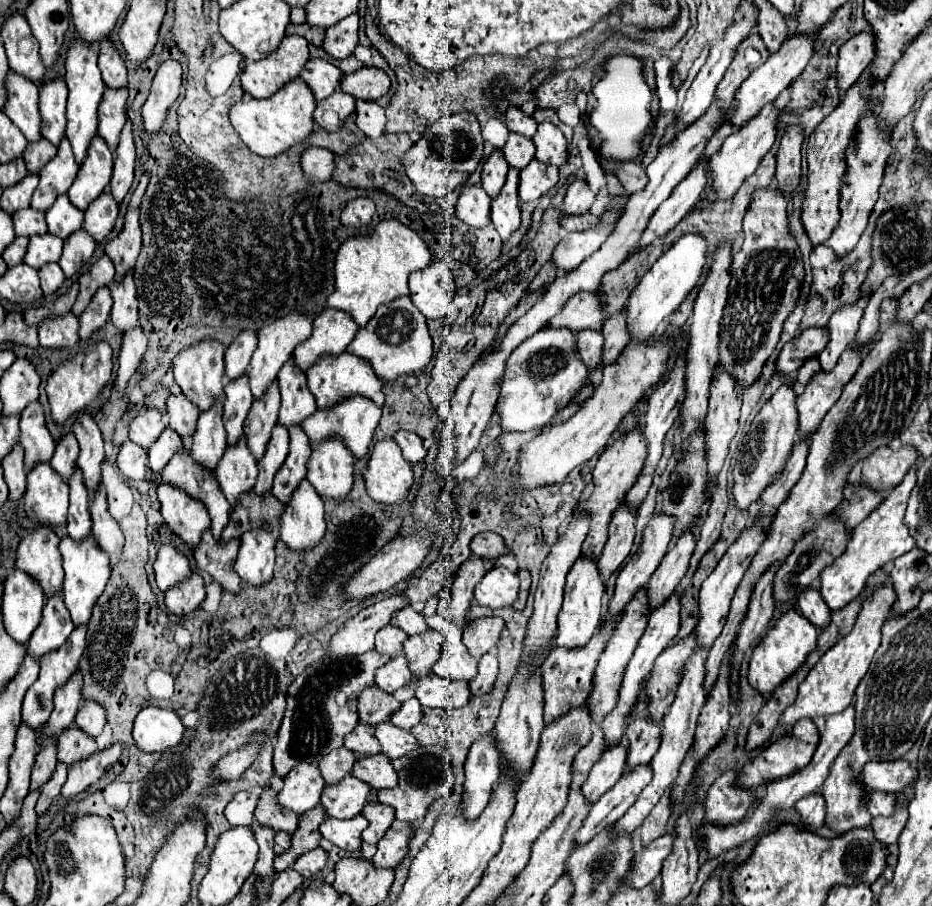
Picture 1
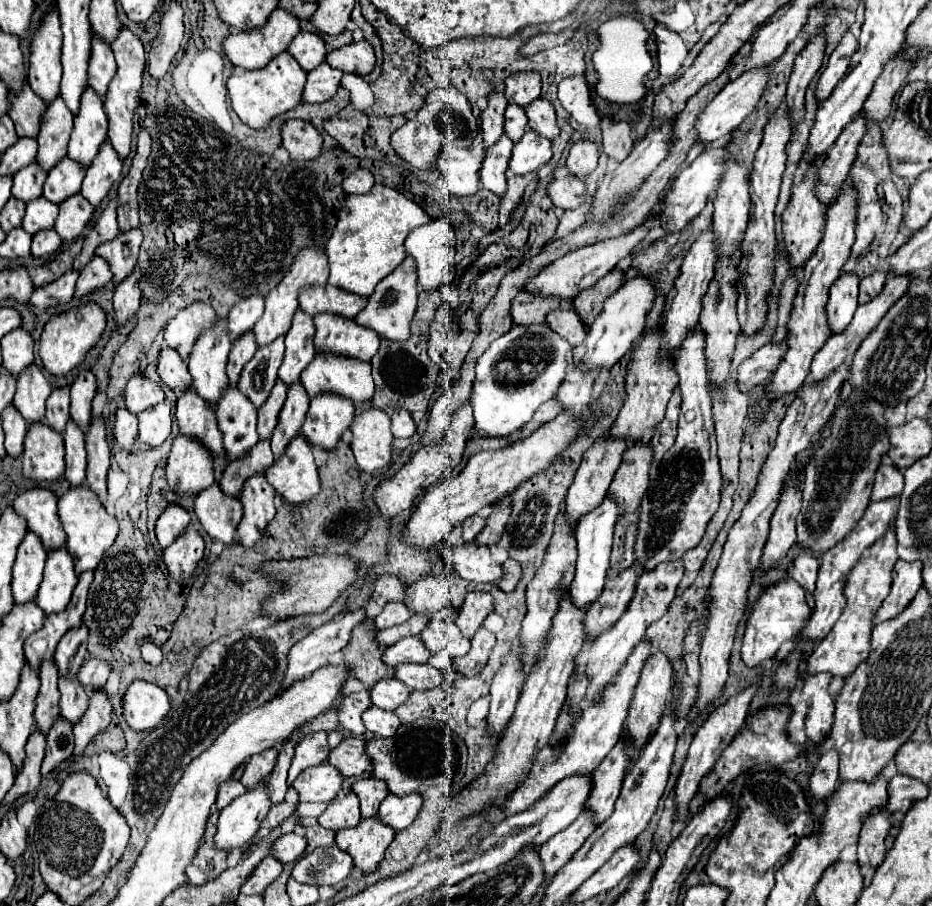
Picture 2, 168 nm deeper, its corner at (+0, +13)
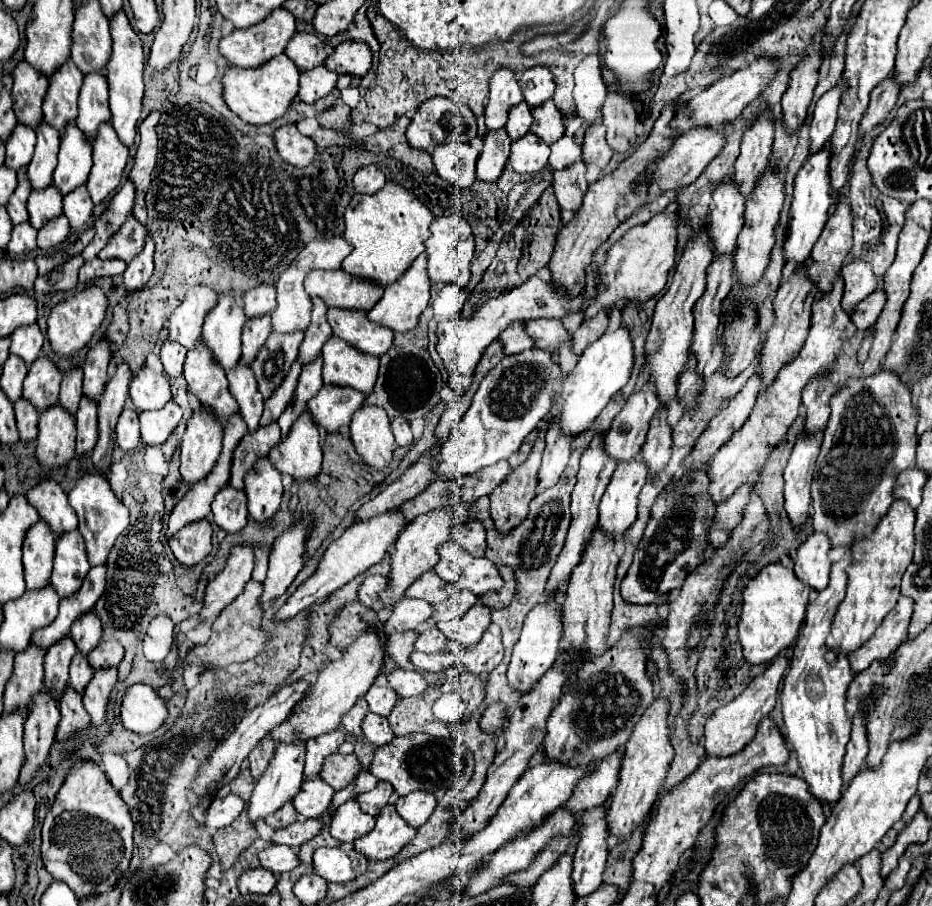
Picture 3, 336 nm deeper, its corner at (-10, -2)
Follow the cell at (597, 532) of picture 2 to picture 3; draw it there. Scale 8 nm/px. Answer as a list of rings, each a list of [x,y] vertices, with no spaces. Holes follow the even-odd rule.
[[[641,460],[629,464],[629,468],[621,468],[621,472],[613,472],[599,504],[597,530],[615,538],[621,536],[635,522],[637,496],[645,480],[645,464],[641,464]]]

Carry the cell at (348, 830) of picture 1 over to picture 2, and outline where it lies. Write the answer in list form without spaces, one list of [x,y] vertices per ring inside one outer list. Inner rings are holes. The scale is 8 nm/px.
[[[351,791],[343,797],[335,797],[325,813],[319,817],[319,825],[325,829],[333,829],[339,831],[343,827],[355,827],[359,825],[361,815],[359,815],[359,799],[357,795]]]

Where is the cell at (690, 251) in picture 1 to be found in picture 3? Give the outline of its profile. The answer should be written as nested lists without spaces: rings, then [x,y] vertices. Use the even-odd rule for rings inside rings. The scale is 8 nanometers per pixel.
[[[619,326],[613,332],[605,332],[597,342],[585,348],[575,370],[571,372],[571,376],[567,376],[559,396],[559,412],[563,412],[563,432],[577,436],[589,430],[589,424],[601,414],[609,398],[627,384],[633,364],[635,352],[629,326]]]

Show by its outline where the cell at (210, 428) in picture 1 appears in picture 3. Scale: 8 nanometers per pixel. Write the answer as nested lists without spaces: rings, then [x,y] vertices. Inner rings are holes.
[[[219,294],[219,302],[203,324],[203,344],[211,350],[213,360],[229,374],[241,358],[241,332],[245,314],[233,294]]]

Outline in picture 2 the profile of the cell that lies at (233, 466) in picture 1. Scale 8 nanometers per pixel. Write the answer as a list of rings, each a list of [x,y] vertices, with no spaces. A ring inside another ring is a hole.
[[[227,385],[227,389],[223,389],[223,397],[217,405],[217,419],[231,461],[245,455],[259,441],[255,431],[257,409],[247,397],[243,397],[243,393],[239,393],[239,387]]]

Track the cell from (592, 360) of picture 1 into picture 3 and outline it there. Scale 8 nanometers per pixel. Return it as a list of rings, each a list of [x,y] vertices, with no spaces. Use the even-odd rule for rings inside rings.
[[[547,318],[529,320],[527,328],[529,328],[529,336],[537,340],[537,348],[557,348],[559,350],[563,346],[573,344],[571,334],[561,320],[547,320]]]

